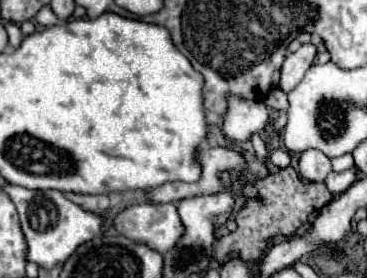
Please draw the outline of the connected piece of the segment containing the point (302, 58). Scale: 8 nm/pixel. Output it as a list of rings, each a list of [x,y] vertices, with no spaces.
[[[305,42],[305,44],[301,44],[301,48],[297,52],[287,54],[283,68],[281,68],[279,88],[285,92],[293,90],[301,82],[301,78],[309,70],[309,66],[315,62],[315,56],[317,56],[317,44],[315,42]]]

